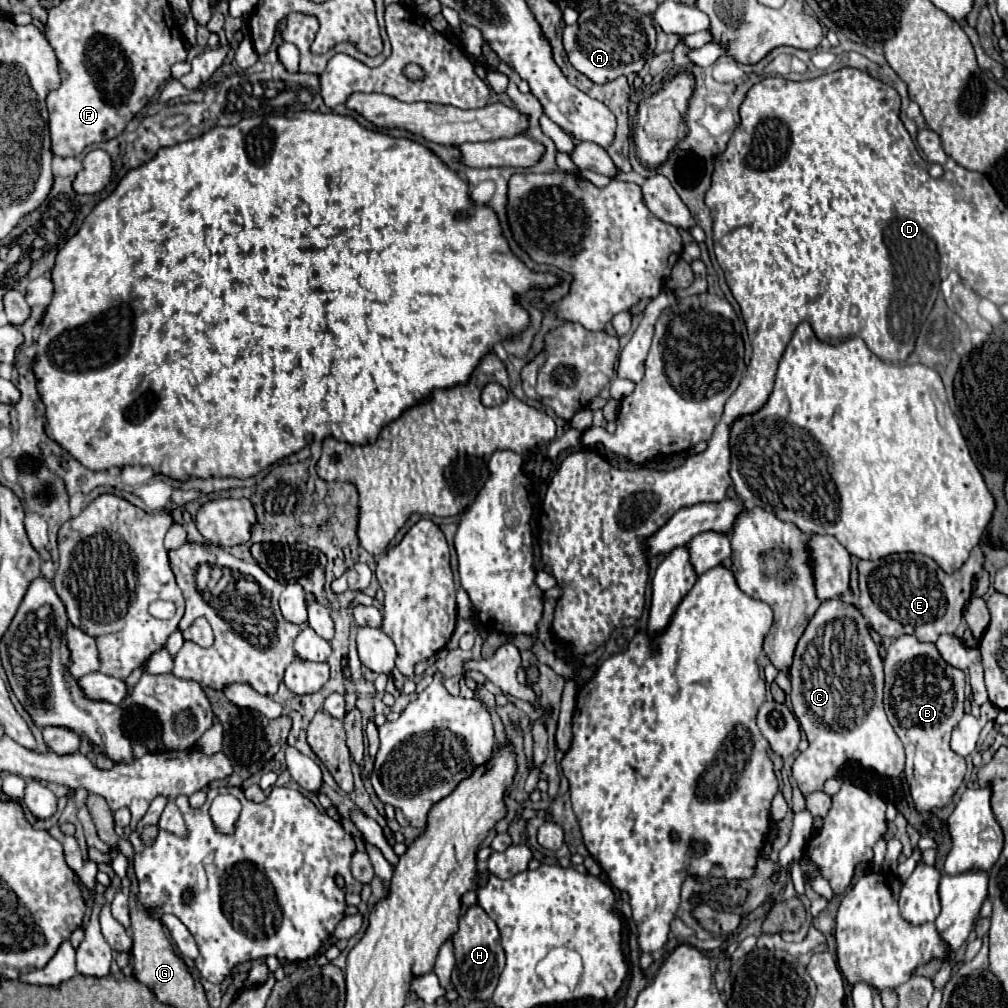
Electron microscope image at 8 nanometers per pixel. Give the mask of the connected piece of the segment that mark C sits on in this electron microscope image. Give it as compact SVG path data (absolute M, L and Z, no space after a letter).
M839 598L821 602L815 616L809 620L803 636L797 642L793 666L789 668L791 678L791 704L803 732L807 734L807 750L801 752L793 764L793 778L799 790L807 796L811 792L823 790L827 778L833 778L845 762L859 762L865 768L877 770L883 776L899 776L905 768L903 744L891 728L883 710L883 660L877 652L875 642L869 636L869 626L863 614L841 602Z

